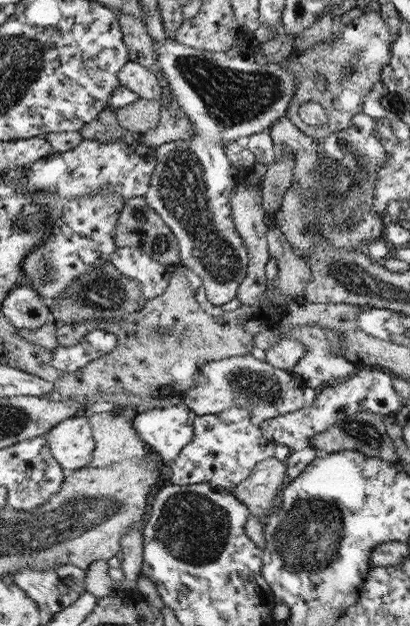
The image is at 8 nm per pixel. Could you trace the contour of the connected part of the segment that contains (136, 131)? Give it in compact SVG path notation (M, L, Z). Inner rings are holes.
M138 99L138 102L117 111L118 123L131 137L144 135L161 122L161 104L158 100Z

